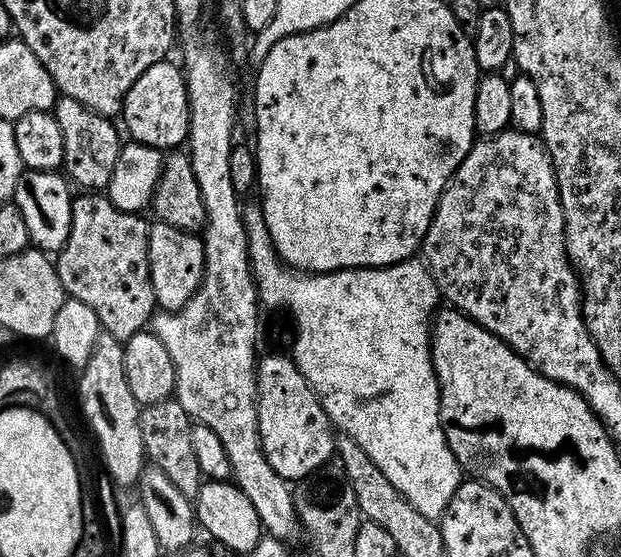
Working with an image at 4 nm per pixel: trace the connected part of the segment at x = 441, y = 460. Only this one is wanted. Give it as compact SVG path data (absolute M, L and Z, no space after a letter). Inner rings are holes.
M239 179L239 181L241 181L241 185L245 183L243 187L235 186L235 189L242 196L240 211L242 223L248 235L249 259L255 284L257 284L258 300L264 308L266 306L269 309L287 309L292 317L295 318L294 363L307 379L308 385L315 392L319 403L327 411L334 426L342 434L352 438L369 455L373 464L377 465L378 469L381 469L381 473L389 479L389 484L397 489L397 493L403 496L404 501L421 512L430 513L435 517L442 516L443 512L447 510L447 506L453 501L459 484L464 482L465 474L462 468L459 467L457 457L453 455L453 451L449 447L449 441L446 440L445 429L442 428L440 389L435 380L435 371L431 359L432 323L437 311L437 306L435 307L435 305L437 301L440 302L441 296L439 287L436 286L431 272L426 268L426 264L422 260L415 257L384 268L355 268L353 270L332 272L304 272L298 268L290 268L283 265L272 235L268 233L268 223L265 221L263 202L260 196L255 192L254 186L247 184L247 181L243 181L243 179Z

